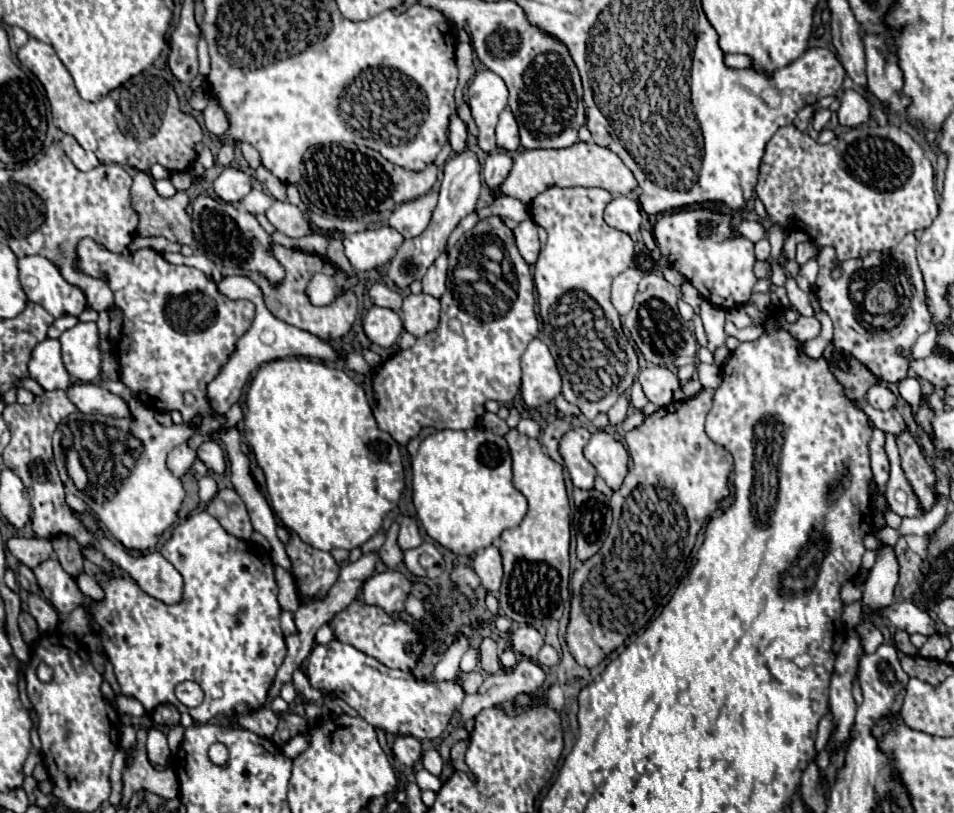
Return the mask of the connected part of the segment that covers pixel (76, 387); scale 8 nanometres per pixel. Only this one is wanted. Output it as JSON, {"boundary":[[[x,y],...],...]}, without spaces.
{"boundary":[[[72,382],[66,390],[70,402],[84,414],[128,414],[128,404],[94,382]]]}

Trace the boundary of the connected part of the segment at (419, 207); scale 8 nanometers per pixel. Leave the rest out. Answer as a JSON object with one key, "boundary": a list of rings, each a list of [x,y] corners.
{"boundary":[[[432,190],[426,196],[400,204],[384,222],[384,226],[396,228],[404,238],[416,238],[428,228],[436,204],[438,204],[438,192]]]}

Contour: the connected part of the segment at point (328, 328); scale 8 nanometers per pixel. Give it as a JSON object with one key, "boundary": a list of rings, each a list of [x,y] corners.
{"boundary":[[[274,244],[272,246],[272,254],[276,254],[276,260],[286,268],[286,280],[284,280],[284,286],[278,286],[276,290],[272,290],[268,286],[268,282],[264,282],[264,278],[258,278],[258,286],[264,294],[264,302],[266,302],[266,308],[282,322],[286,324],[292,324],[300,330],[306,330],[322,340],[338,340],[342,338],[344,334],[348,334],[350,326],[354,324],[356,320],[356,312],[358,312],[358,298],[356,298],[356,292],[354,290],[346,290],[342,292],[340,296],[336,296],[336,300],[328,306],[314,306],[306,294],[306,286],[310,282],[310,278],[314,274],[326,274],[326,276],[336,276],[336,268],[322,256],[314,256],[314,254],[308,254],[308,252],[300,252],[300,250],[290,250],[290,248],[284,248],[284,246],[278,246]]]}

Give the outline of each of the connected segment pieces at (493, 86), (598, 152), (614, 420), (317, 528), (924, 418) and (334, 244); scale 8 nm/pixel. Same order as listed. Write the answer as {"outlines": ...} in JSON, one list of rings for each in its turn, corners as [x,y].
{"outlines":[[[[490,70],[478,72],[468,86],[468,106],[478,126],[478,146],[484,152],[498,150],[494,128],[498,114],[508,106],[508,90],[504,80]]],[[[576,142],[570,148],[558,148],[558,150],[522,150],[514,156],[514,166],[508,174],[508,178],[500,184],[500,192],[512,198],[518,198],[524,204],[530,204],[540,192],[544,192],[550,186],[560,186],[560,188],[568,188],[568,186],[584,186],[584,188],[604,188],[610,194],[618,196],[618,194],[630,194],[638,182],[632,176],[632,172],[624,166],[624,162],[612,154],[608,148],[604,146],[596,146],[594,142]]],[[[622,394],[618,400],[616,400],[616,404],[608,410],[608,418],[610,418],[610,424],[612,426],[618,426],[624,418],[626,418],[626,410],[628,410],[628,398],[626,398],[626,394]]],[[[290,356],[262,364],[246,392],[244,438],[264,472],[276,518],[318,550],[360,548],[378,534],[384,516],[398,504],[404,490],[398,442],[378,428],[362,386],[344,370],[328,368],[322,361]]],[[[922,400],[920,402],[920,410],[918,410],[918,414],[916,414],[916,420],[924,426],[924,430],[928,432],[928,434],[932,434],[932,430],[930,430],[930,420],[934,418],[934,412],[928,408],[928,404]]],[[[330,234],[330,250],[328,250],[328,260],[330,260],[334,266],[342,268],[344,272],[352,272],[350,262],[348,262],[348,260],[344,260],[344,246],[342,246],[342,242],[340,242],[340,240],[336,240],[332,234]]]]}

